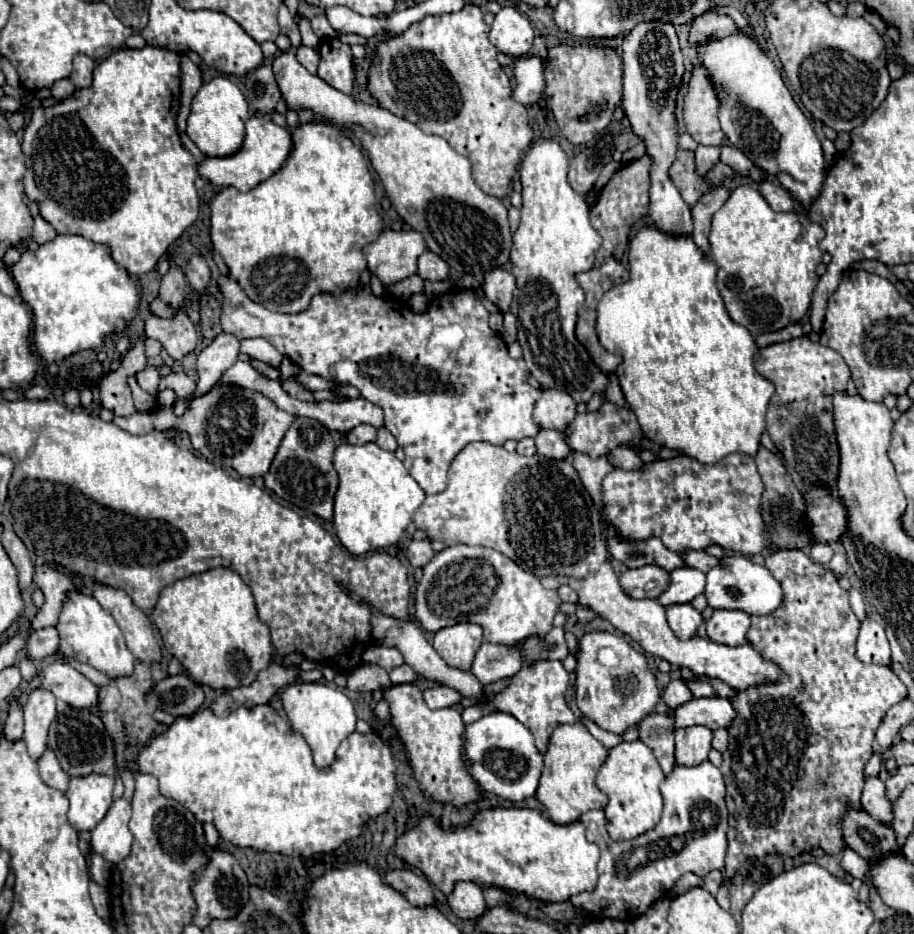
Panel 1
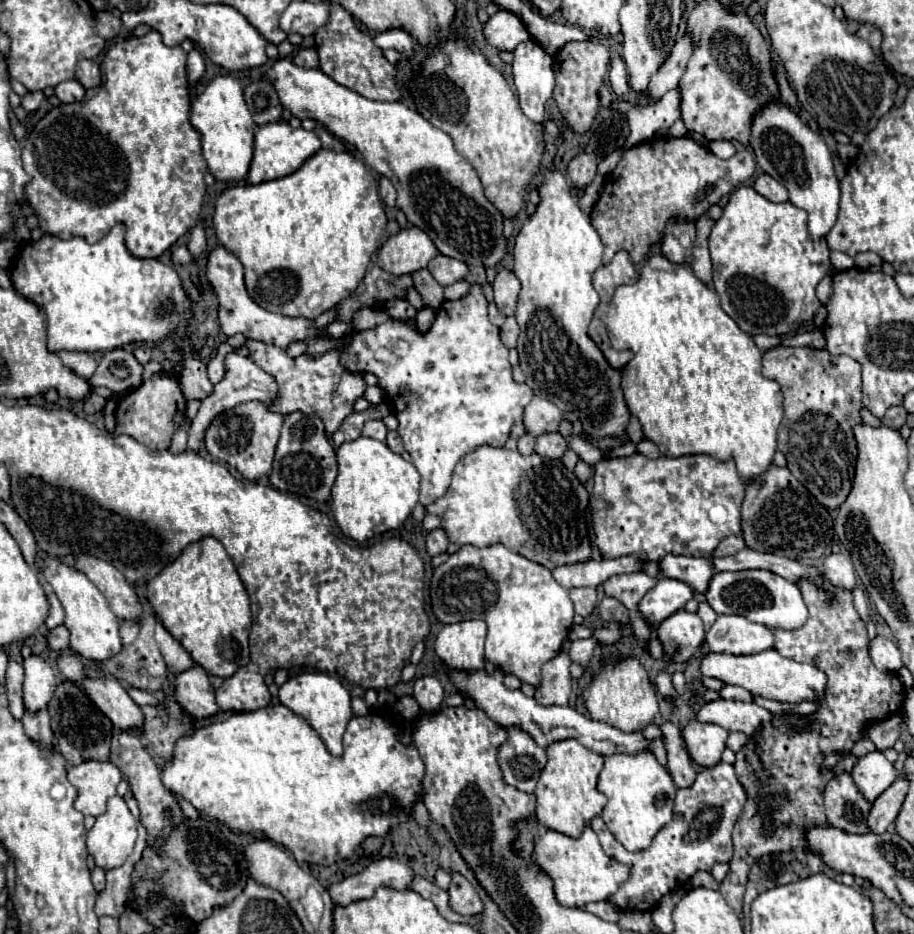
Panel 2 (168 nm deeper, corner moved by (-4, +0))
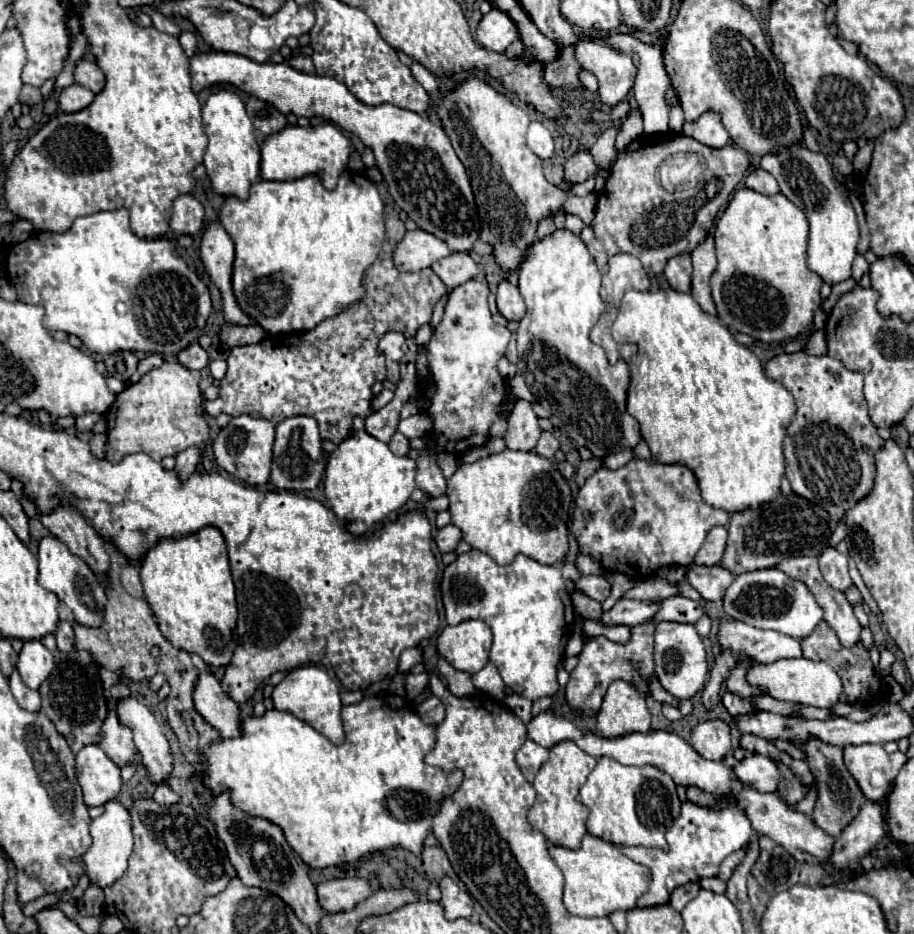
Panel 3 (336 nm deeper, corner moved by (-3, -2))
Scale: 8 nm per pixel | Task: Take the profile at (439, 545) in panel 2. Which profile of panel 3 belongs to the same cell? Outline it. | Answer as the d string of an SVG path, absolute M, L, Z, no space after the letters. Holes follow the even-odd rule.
M445 525L443 529L437 531L435 543L441 553L451 553L451 551L455 551L459 539L461 539L461 531L455 525Z

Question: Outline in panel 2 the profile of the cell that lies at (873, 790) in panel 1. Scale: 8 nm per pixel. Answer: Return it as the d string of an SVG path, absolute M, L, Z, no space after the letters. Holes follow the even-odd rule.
M872 751L858 757L850 775L866 801L874 803L874 799L896 781L898 771L894 763L890 763L880 751Z

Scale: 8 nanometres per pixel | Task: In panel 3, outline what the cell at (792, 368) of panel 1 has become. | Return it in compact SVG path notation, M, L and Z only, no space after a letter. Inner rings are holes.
M783 353L767 361L769 379L787 387L797 405L797 413L787 427L783 453L791 489L821 505L835 521L861 501L873 487L873 453L883 445L875 425L867 415L863 397L863 375L847 369L839 359L829 355Z

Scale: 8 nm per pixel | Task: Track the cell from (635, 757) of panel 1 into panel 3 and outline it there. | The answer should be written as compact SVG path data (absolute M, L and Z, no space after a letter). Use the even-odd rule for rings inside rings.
M599 757L597 767L579 791L579 801L591 811L587 819L587 829L591 835L613 845L661 849L667 849L665 831L677 819L681 807L675 783L667 773L653 765L621 765L611 757Z

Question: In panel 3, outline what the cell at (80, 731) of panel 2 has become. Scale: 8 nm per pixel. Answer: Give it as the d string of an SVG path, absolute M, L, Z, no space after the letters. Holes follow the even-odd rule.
M81 651L75 653L71 659L57 663L49 679L41 685L39 693L43 699L45 715L55 723L57 731L65 737L73 753L81 751L81 747L89 743L101 741L101 723L105 721L109 709L107 709L107 699L103 697L97 665L89 653Z

